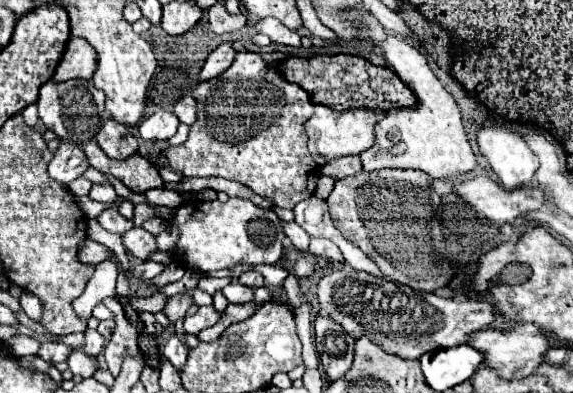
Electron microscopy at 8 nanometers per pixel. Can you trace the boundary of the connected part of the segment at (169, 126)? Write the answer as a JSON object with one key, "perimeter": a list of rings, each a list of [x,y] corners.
{"perimeter":[[[159,111],[159,113],[143,119],[143,123],[139,125],[139,135],[145,141],[149,141],[149,139],[169,139],[169,137],[175,135],[177,127],[179,127],[179,119],[173,113]]]}

